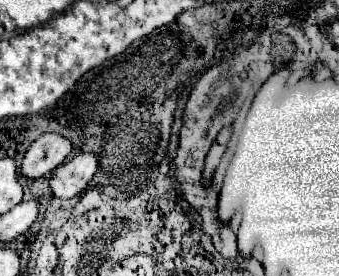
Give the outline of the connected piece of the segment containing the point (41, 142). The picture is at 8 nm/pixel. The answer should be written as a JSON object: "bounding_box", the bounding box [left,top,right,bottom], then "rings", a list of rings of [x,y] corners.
{"bounding_box":[21,133,73,179],"rings":[[[43,133],[37,141],[31,143],[23,157],[21,173],[27,179],[39,179],[43,175],[51,175],[55,167],[63,163],[63,159],[71,153],[73,145],[69,139],[57,133]]]}

